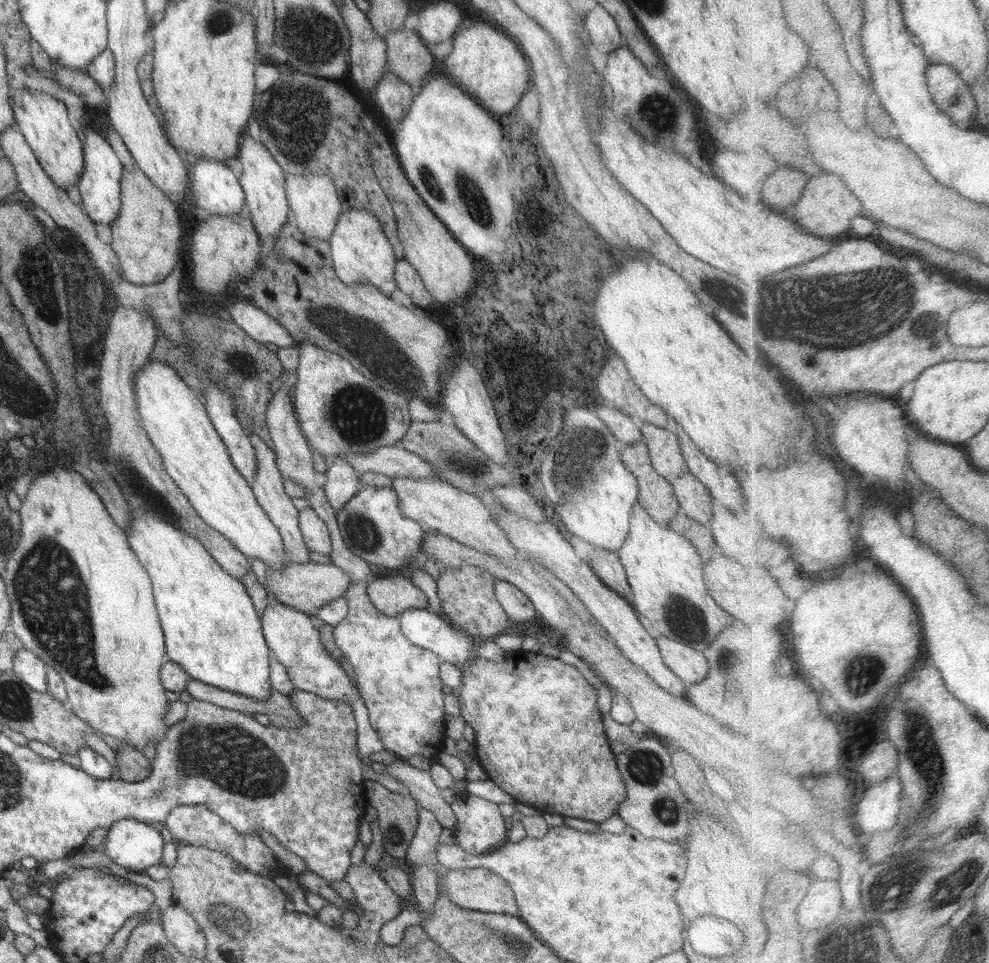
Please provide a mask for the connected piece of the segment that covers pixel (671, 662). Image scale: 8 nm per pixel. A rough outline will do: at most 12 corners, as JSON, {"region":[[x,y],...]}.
{"region":[[646,630],[662,660],[687,686],[702,682],[709,664],[702,651]]}

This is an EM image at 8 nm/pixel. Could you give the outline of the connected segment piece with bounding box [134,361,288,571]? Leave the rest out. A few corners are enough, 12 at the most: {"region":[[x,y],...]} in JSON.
{"region":[[174,368],[135,375],[164,470],[250,561],[282,569],[278,527]]}

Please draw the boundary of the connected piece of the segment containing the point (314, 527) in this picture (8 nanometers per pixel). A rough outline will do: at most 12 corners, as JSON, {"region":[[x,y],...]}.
{"region":[[310,508],[299,527],[311,552],[330,556],[326,523]]}

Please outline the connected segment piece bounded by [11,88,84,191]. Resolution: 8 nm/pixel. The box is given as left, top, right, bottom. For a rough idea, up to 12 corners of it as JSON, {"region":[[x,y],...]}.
{"region":[[12,90],[16,126],[62,190],[84,170],[66,104]]}

